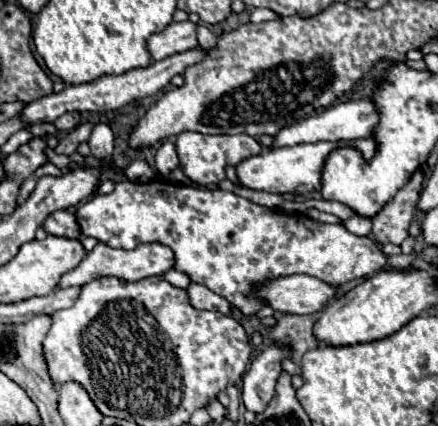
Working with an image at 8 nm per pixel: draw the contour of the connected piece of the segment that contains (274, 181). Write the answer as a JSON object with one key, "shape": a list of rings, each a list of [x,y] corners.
{"shape":[[[357,139],[357,141],[339,141],[339,143],[313,143],[313,145],[293,145],[293,147],[281,147],[281,149],[269,149],[257,157],[249,157],[241,161],[241,165],[235,167],[237,179],[241,187],[255,189],[255,191],[265,191],[265,193],[281,193],[281,195],[305,195],[311,191],[321,189],[321,167],[335,147],[341,145],[351,145],[363,153],[365,159],[371,159],[375,153],[375,141],[373,139]]]}

